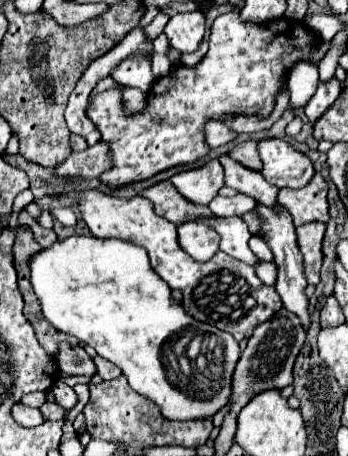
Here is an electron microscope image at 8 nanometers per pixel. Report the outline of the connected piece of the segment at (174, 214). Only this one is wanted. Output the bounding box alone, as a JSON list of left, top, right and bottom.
[142,181,210,225]

